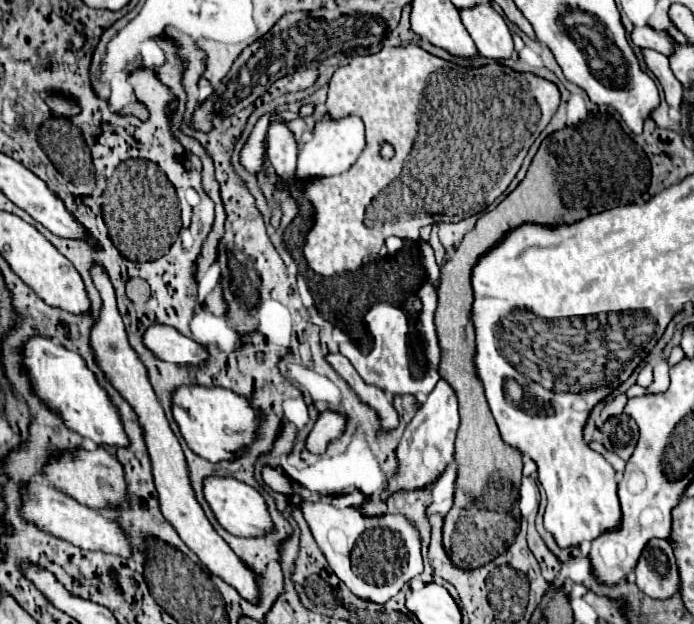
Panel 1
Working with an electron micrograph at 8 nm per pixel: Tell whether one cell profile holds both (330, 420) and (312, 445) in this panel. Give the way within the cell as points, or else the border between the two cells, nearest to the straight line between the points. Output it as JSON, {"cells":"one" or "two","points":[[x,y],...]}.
{"cells":"one","points":[[322,433]]}

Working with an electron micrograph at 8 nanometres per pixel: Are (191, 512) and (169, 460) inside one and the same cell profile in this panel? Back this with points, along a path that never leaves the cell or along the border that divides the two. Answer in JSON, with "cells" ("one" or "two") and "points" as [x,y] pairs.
{"cells":"one","points":[[176,488]]}

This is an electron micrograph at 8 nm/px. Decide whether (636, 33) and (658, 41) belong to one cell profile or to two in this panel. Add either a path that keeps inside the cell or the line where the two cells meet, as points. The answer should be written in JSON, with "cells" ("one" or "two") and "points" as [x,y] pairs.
{"cells":"one","points":[[647,34]]}

